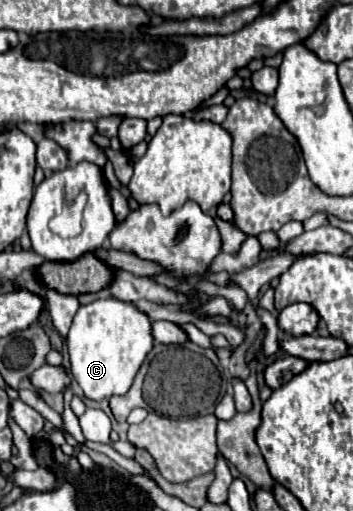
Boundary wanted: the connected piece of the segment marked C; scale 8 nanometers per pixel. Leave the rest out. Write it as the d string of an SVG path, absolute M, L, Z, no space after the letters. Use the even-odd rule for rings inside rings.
M97 299L79 307L67 335L71 377L85 399L103 401L113 395L125 395L153 347L151 321L133 303L119 299Z

